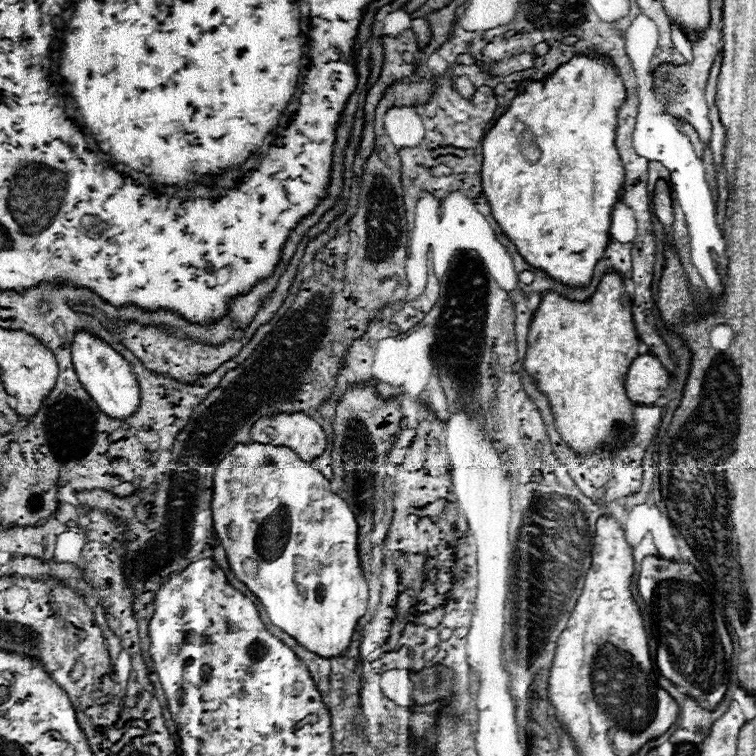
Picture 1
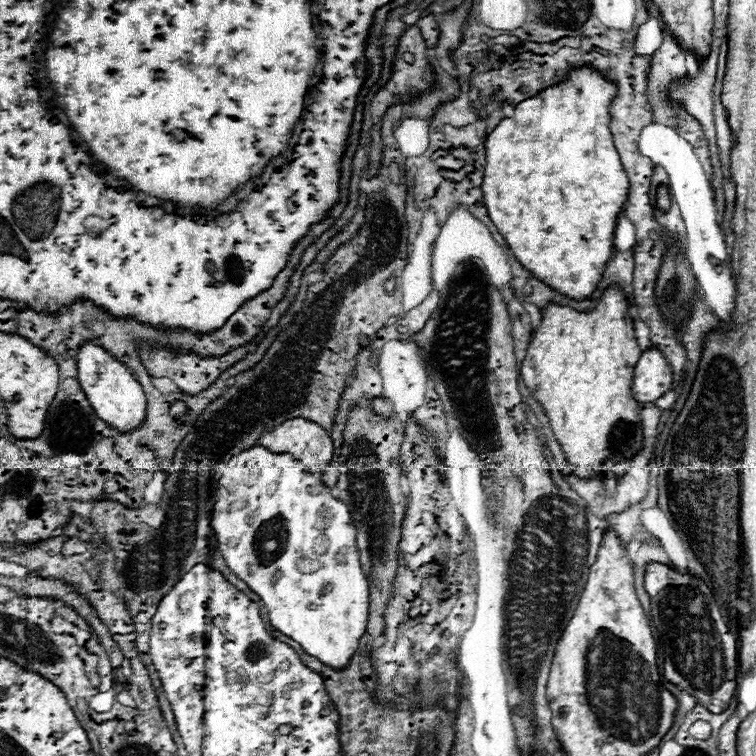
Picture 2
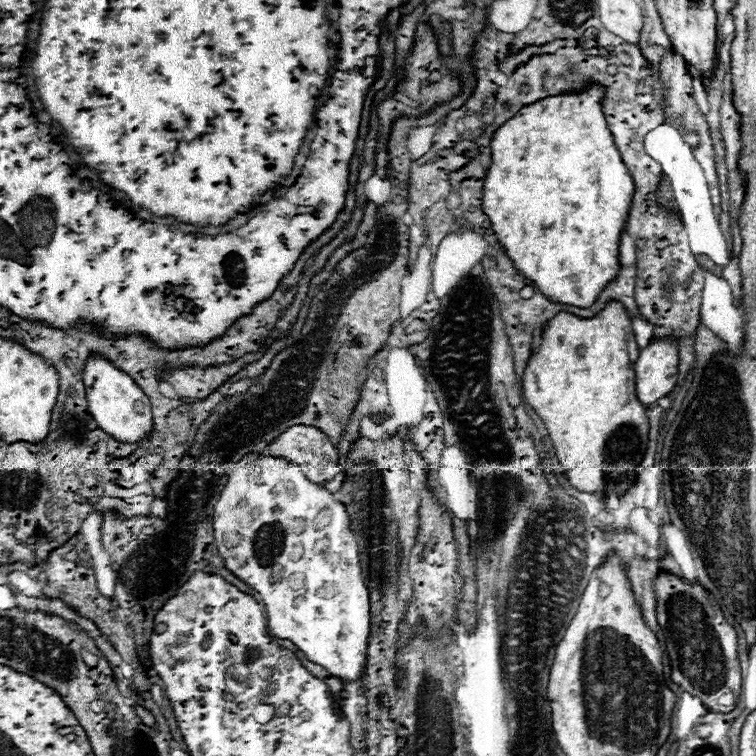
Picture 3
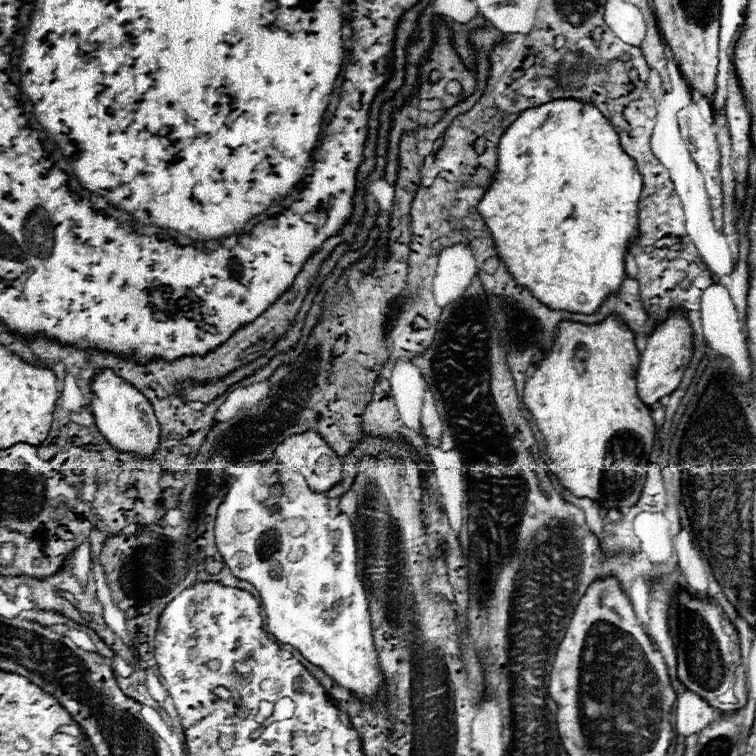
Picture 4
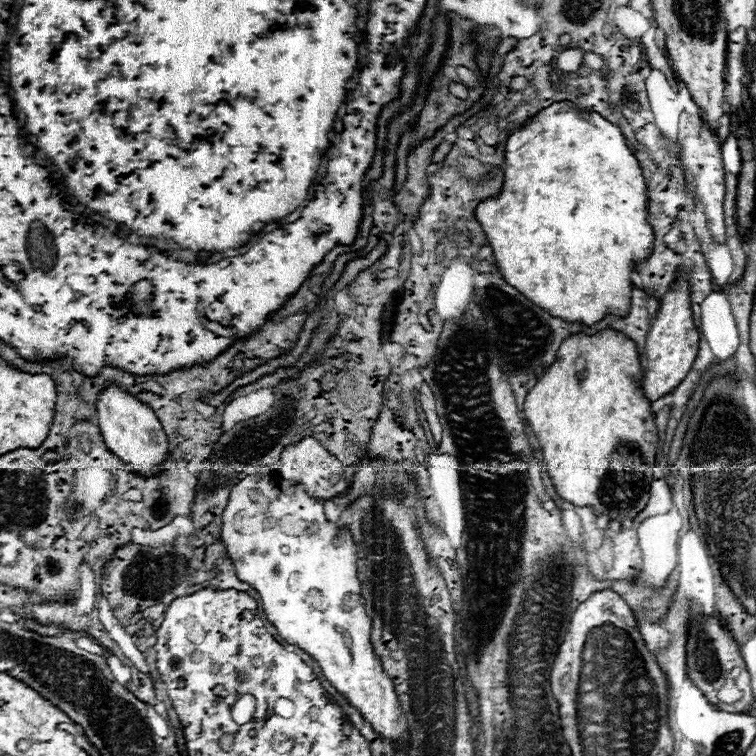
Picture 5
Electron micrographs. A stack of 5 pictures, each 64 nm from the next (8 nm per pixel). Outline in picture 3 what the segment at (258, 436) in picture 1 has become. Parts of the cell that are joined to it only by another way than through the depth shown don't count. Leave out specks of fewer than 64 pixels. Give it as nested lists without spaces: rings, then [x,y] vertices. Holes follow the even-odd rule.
[[[294,424],[294,426],[286,428],[276,440],[272,440],[268,444],[268,452],[270,452],[270,456],[278,456],[284,460],[290,460],[290,464],[298,464],[298,468],[302,468],[302,472],[316,484],[324,484],[324,480],[334,478],[340,472],[338,454],[336,454],[334,444],[322,430],[318,430],[314,426]]]

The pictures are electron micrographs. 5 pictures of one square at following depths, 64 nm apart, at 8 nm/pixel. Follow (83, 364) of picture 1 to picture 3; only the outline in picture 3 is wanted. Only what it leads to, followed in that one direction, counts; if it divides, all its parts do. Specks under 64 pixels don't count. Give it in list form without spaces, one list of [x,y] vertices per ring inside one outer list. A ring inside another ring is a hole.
[[[92,354],[86,358],[86,366],[82,370],[82,382],[86,388],[88,408],[98,426],[114,436],[120,442],[138,442],[152,430],[152,410],[148,396],[142,388],[122,370],[118,370],[110,360]]]

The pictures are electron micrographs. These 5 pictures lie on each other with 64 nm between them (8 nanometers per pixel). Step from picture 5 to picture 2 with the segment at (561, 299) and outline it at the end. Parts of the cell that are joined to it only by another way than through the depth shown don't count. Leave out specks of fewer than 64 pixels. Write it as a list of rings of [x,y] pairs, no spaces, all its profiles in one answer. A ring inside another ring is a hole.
[[[584,64],[584,66],[578,66],[578,68],[572,68],[568,72],[568,76],[554,84],[554,86],[548,86],[544,88],[542,92],[538,92],[536,96],[532,98],[526,98],[522,100],[520,104],[516,104],[516,114],[512,118],[504,118],[500,120],[500,124],[488,134],[488,138],[484,140],[484,148],[486,148],[486,168],[484,168],[484,180],[482,180],[482,192],[484,192],[484,202],[486,202],[486,208],[488,208],[488,216],[490,220],[494,222],[494,226],[498,228],[498,232],[504,236],[504,240],[510,244],[514,256],[522,262],[524,268],[530,270],[530,274],[542,282],[546,282],[548,286],[552,286],[554,290],[566,294],[566,296],[572,296],[576,300],[582,300],[586,296],[590,296],[596,288],[596,284],[600,282],[602,278],[602,272],[604,272],[604,264],[606,260],[612,256],[612,250],[614,250],[614,226],[616,226],[616,216],[618,212],[622,210],[622,204],[626,200],[626,194],[628,194],[628,176],[624,172],[624,166],[620,162],[620,156],[616,152],[616,146],[614,146],[614,138],[612,138],[612,132],[610,132],[610,122],[612,122],[612,116],[610,116],[610,104],[612,100],[616,98],[618,90],[616,86],[606,80],[594,66],[590,64]]]

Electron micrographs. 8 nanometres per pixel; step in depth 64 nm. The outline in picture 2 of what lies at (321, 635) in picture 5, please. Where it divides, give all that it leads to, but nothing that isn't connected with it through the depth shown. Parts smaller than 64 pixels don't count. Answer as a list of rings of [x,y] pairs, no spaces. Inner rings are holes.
[[[264,446],[242,450],[220,466],[212,528],[228,568],[264,602],[270,626],[296,640],[304,652],[324,664],[346,666],[366,630],[370,592],[360,568],[354,518],[348,506],[330,494],[320,476],[302,468],[290,454],[276,454]]]

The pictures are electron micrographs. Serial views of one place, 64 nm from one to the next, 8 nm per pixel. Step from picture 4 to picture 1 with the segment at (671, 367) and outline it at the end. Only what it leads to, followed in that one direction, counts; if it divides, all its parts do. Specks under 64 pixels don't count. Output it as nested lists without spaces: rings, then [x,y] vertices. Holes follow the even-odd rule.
[[[652,354],[638,356],[626,372],[624,390],[636,404],[654,404],[668,388],[668,372]]]

